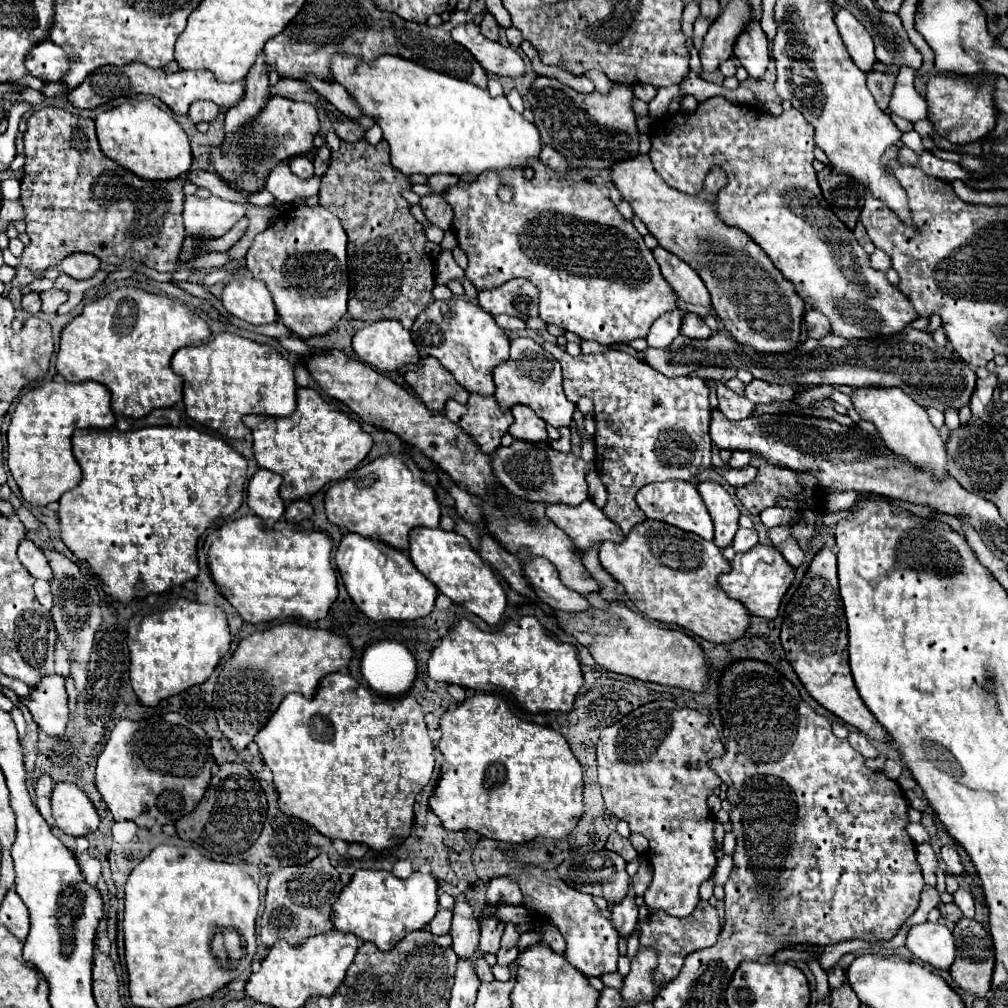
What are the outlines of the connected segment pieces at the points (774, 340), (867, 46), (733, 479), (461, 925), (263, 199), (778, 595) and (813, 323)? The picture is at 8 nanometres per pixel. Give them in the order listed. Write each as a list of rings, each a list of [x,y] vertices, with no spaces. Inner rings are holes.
[[[636,155],[628,161],[612,165],[610,177],[622,199],[630,203],[634,215],[648,227],[658,243],[670,253],[686,261],[706,283],[712,307],[724,327],[736,341],[752,345],[760,353],[782,353],[800,343],[800,325],[804,301],[796,295],[794,285],[782,277],[770,257],[746,233],[722,223],[716,215],[714,195],[718,181],[726,181],[720,167],[712,167],[706,175],[702,195],[686,195],[672,189],[652,167],[648,155]],[[732,249],[732,253],[724,253]]]
[[[844,9],[836,13],[836,25],[852,61],[858,65],[860,71],[870,73],[872,65],[876,63],[876,57],[872,37],[864,29],[864,25],[860,25],[860,21],[856,21],[856,17],[852,17],[852,13]]]
[[[752,465],[742,467],[742,469],[726,469],[726,467],[714,467],[716,473],[720,473],[732,487],[742,487],[750,483],[756,477],[756,469]]]
[[[458,895],[454,899],[454,919],[452,919],[450,935],[454,939],[452,947],[456,955],[472,959],[480,939],[480,929],[478,929],[478,919],[474,915],[474,909],[464,895]]]
[[[265,188],[250,197],[250,203],[253,203],[253,205],[256,206],[269,206],[270,204],[273,204],[274,200],[272,194]]]
[[[756,545],[746,553],[736,553],[734,561],[730,563],[732,569],[718,577],[718,585],[732,597],[738,599],[748,611],[756,617],[776,619],[782,597],[786,595],[788,587],[794,581],[794,569],[784,561],[782,553],[774,549],[774,545]]]
[[[814,309],[806,311],[806,315],[804,315],[804,329],[806,329],[806,335],[812,337],[812,339],[822,339],[822,337],[826,337],[826,335],[832,333],[828,317],[820,315]]]

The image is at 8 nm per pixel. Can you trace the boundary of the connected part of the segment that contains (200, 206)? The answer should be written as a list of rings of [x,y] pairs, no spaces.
[[[190,195],[184,201],[186,231],[202,239],[222,237],[244,215],[246,215],[246,205],[224,201],[214,195],[208,199],[198,199]]]

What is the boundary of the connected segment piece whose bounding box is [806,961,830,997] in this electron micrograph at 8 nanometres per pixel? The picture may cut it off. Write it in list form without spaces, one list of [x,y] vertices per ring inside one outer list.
[[[806,961],[808,967],[812,969],[814,977],[816,977],[816,991],[818,991],[818,997],[824,997],[828,993],[828,975],[824,973],[824,969],[818,965],[818,961]]]

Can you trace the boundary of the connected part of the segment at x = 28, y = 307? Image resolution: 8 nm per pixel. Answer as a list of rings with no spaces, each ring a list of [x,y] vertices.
[[[30,293],[30,295],[24,295],[22,297],[22,309],[36,315],[40,313],[40,295],[38,293]]]

